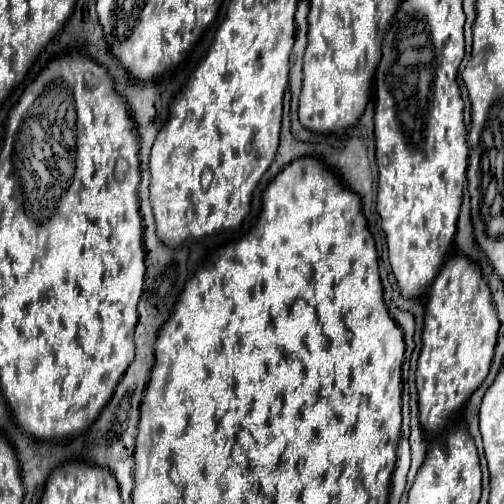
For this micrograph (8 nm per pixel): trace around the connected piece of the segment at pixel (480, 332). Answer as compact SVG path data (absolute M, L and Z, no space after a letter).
M452 252L432 282L426 298L426 314L424 314L424 332L422 332L422 352L418 358L416 370L416 386L418 386L418 404L420 404L420 422L426 434L440 432L446 422L460 412L470 394L482 384L490 370L490 362L494 356L496 334L498 334L498 310L492 300L492 292L488 282L482 276L482 270L476 262L468 260L464 254Z

